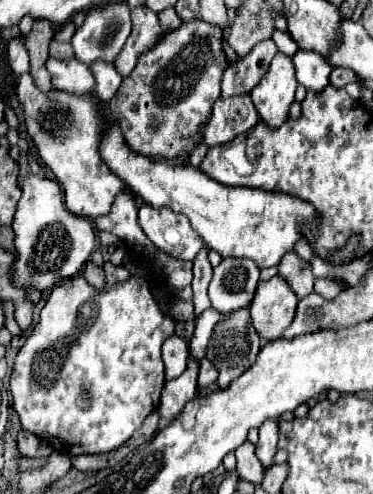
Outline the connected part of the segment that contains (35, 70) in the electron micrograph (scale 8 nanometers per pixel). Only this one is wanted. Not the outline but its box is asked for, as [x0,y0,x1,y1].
[25,20,55,92]

